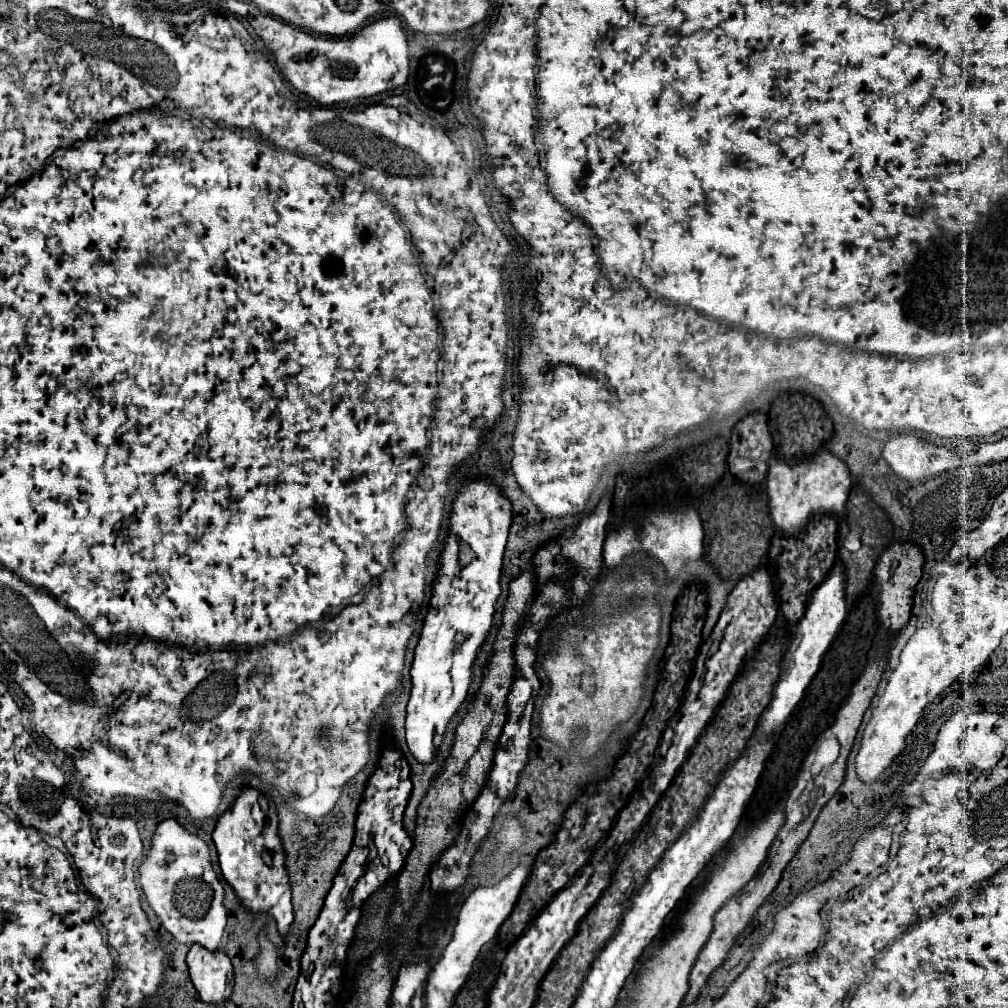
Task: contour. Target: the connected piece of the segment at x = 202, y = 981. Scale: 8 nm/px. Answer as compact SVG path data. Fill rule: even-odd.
M192 945L186 957L190 979L208 1005L224 1005L234 987L234 967L222 951L208 951L202 945Z

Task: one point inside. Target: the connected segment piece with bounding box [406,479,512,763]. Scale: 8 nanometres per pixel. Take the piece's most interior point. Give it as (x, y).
(463, 600)

